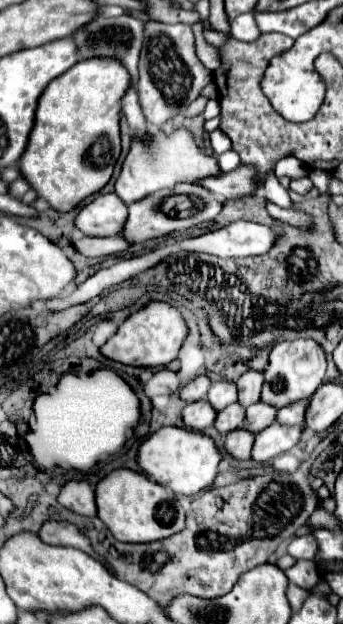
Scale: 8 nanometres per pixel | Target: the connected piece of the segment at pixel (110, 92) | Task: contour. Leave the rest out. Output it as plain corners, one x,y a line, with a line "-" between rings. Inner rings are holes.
111,58
77,62
69,72
51,80
39,98
35,126
19,158
19,172
57,212
75,210
87,196
99,192
113,174
121,152
119,116
121,94
129,86
129,72

